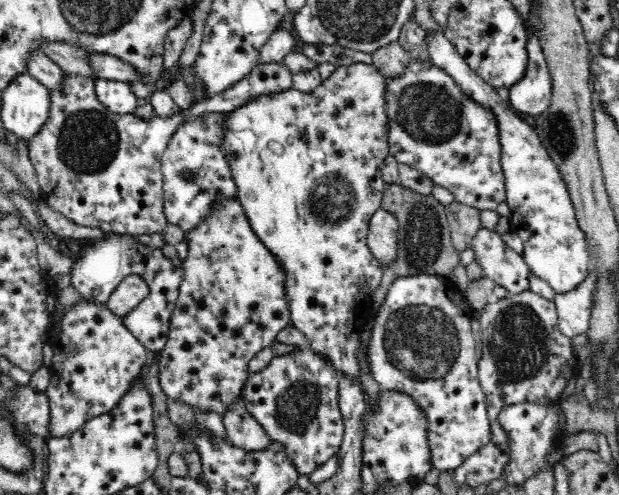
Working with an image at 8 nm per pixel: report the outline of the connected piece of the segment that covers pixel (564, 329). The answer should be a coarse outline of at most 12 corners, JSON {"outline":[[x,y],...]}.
{"outline":[[596,270],[576,289],[558,293],[559,330],[570,339],[588,331]]}

